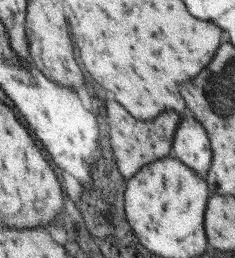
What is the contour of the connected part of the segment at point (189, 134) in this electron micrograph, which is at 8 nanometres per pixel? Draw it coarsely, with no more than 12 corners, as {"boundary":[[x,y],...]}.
{"boundary":[[193,117],[181,119],[171,155],[205,177],[211,147]]}

